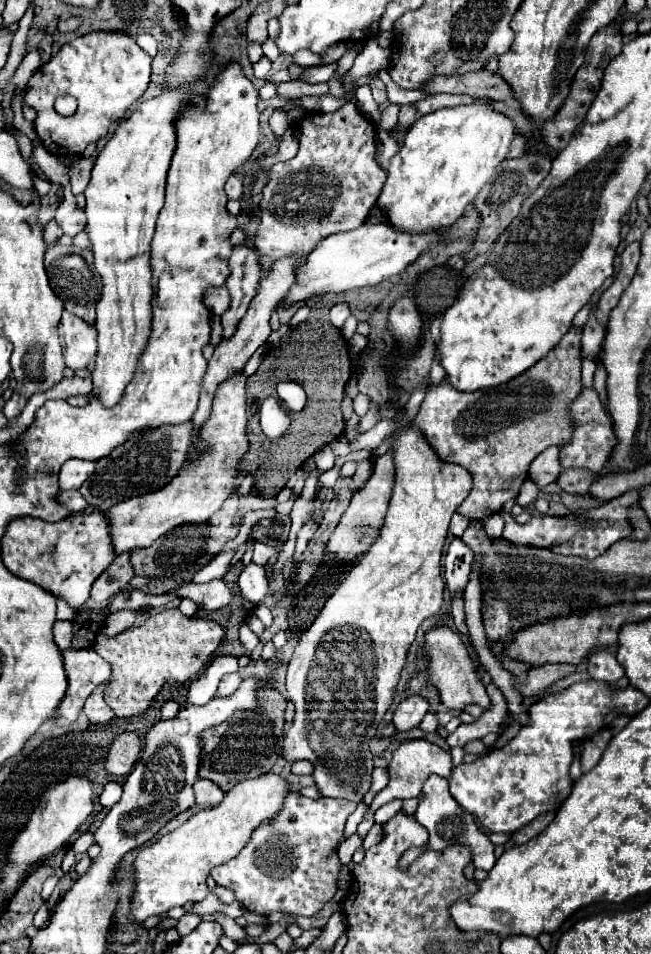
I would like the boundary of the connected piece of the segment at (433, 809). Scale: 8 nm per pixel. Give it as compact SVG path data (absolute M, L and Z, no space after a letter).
M429 775L421 793L419 793L419 807L415 811L415 819L429 831L429 847L431 849L447 849L451 845L465 845L471 849L471 859L475 863L477 869L491 869L495 865L495 853L493 853L493 843L489 841L489 837L475 825L475 819L471 813L463 811L457 801L451 797L449 787L447 787L447 779L439 777L439 775Z

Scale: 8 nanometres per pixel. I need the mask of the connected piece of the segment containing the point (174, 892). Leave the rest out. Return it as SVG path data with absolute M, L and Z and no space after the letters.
M275 773L241 781L235 789L225 793L219 805L195 813L179 829L163 835L149 847L143 847L135 859L137 887L131 907L133 919L145 921L151 915L163 915L173 907L183 907L187 901L203 901L209 895L205 883L209 871L215 865L233 859L247 845L251 833L283 809L289 793L291 783Z

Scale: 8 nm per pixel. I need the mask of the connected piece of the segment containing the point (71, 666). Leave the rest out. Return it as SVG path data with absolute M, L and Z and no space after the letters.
M67 647L62 652L65 669L67 669L67 679L69 687L67 693L59 705L59 725L71 725L79 711L83 709L85 699L89 693L109 679L111 675L111 665L103 661L103 657L97 655L95 649L71 649Z

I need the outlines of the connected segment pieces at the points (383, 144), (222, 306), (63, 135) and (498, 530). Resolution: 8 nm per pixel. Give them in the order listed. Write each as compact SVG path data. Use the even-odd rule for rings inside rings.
M377 129L377 133L379 133L379 153L377 153L377 163L381 165L383 171L387 171L387 169L389 169L391 157L399 151L399 145L397 145L397 141L395 141L387 131Z
M209 287L205 291L205 297L203 297L207 309L213 313L213 315L223 315L227 305L229 305L229 293L225 287Z
M89 33L83 37L73 39L71 43L65 43L55 57L51 57L49 63L41 65L35 75L27 83L25 91L25 103L37 111L35 119L35 131L39 135L39 141L43 147L57 155L81 155L89 143L97 143L103 137L107 137L109 127L115 125L125 111L147 91L151 77L151 57L131 39L123 37L123 33ZM63 95L73 95L77 99L77 111L69 117L63 117L55 111L55 101Z
M493 515L486 517L484 520L485 532L489 537L495 539L500 537L505 525L504 520L493 520Z

